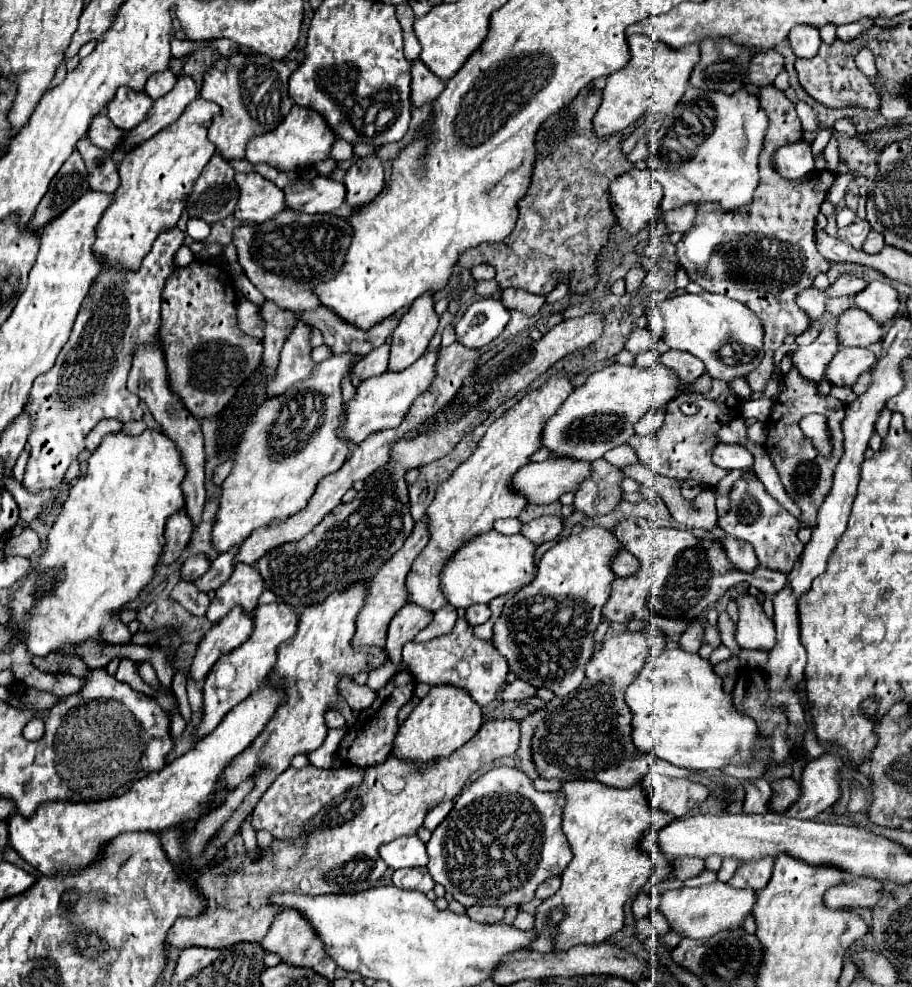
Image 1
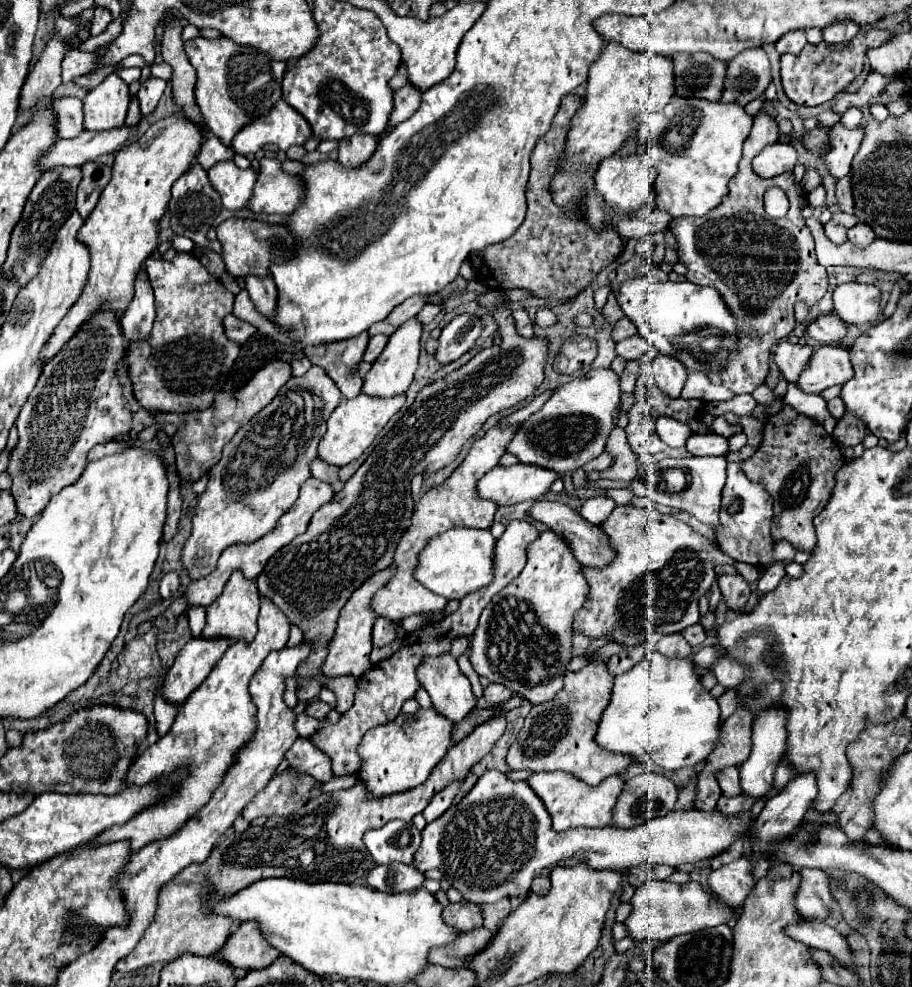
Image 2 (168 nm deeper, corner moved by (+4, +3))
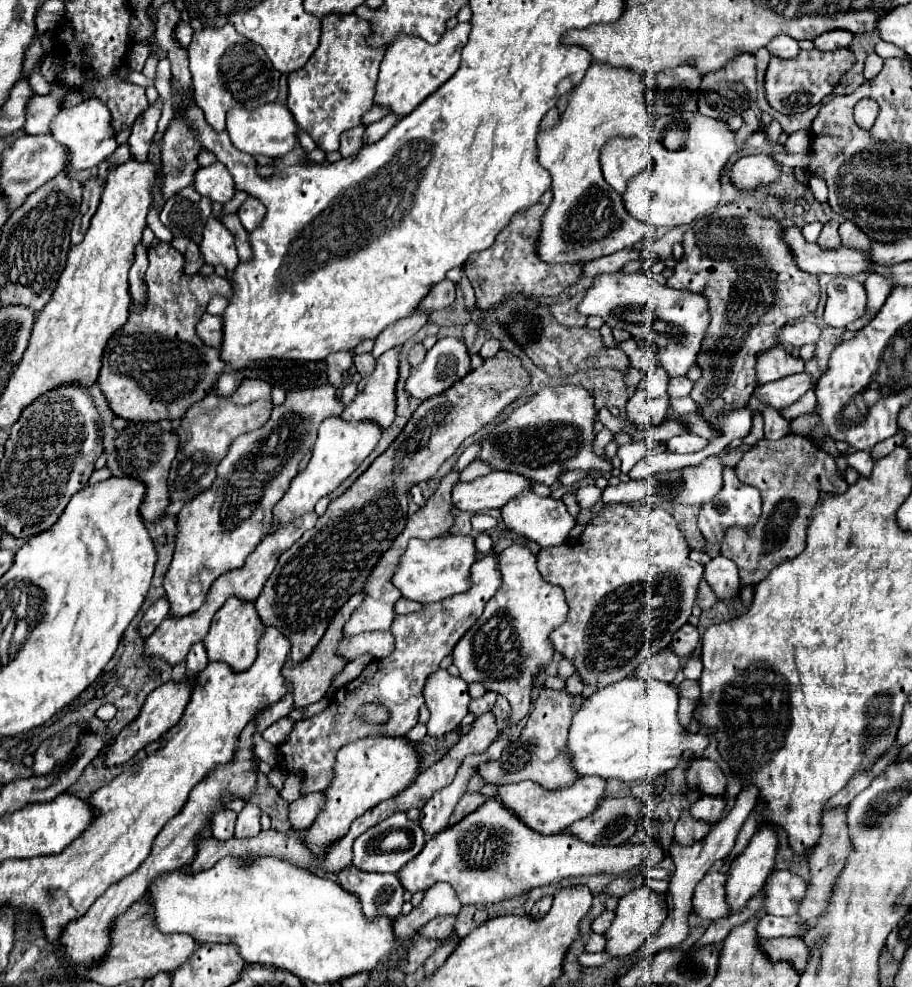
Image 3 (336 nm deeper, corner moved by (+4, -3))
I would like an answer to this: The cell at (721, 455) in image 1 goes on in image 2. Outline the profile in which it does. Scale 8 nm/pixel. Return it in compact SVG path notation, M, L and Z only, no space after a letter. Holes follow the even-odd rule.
M693 433L687 439L685 449L691 455L725 455L729 445L727 445L727 439L723 435L717 435L717 433Z

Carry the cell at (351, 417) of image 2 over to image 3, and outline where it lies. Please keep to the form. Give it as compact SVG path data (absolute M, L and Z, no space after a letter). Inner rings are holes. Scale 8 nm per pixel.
M329 417L329 419L325 419L325 421L321 423L321 427L319 427L319 437L317 437L317 443L315 443L315 447L313 447L313 457L311 457L307 469L301 471L301 473L291 481L287 493L285 493L283 499L275 505L275 511L273 511L273 513L275 513L275 519L279 521L277 525L283 525L283 523L287 523L287 521L293 521L293 519L301 517L303 513L313 511L315 503L317 503L323 495L329 495L335 487L339 487L339 485L361 465L361 461L375 449L375 445L379 443L381 435L383 435L383 429L377 429L377 425L373 425L371 421L345 421L345 419L341 419L341 417Z

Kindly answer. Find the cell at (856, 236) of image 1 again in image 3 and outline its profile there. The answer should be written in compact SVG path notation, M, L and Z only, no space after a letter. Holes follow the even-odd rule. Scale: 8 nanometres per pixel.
M827 221L825 227L823 227L823 231L821 231L821 235L819 235L819 239L817 239L817 243L821 247L825 247L825 249L839 247L841 245L841 239L839 239L837 229L839 229L839 221Z

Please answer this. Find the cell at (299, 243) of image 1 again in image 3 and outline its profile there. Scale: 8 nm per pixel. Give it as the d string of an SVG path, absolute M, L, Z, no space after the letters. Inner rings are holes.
M211 217L203 229L203 241L199 245L205 263L217 267L223 265L225 269L233 269L239 265L235 237L233 233L215 217Z

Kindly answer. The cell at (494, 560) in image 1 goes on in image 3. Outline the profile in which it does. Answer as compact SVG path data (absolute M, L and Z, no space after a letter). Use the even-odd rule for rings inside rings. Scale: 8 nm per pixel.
M443 535L429 541L411 539L391 581L407 599L419 603L437 603L469 589L469 573L475 561L477 549L471 535Z

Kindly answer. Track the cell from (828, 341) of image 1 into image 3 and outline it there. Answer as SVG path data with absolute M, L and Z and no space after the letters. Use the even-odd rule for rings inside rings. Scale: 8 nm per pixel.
M775 345L769 351L759 355L759 359L757 359L757 379L759 379L759 383L777 381L781 377L801 373L803 367L805 367L805 361L801 357L793 357L781 345Z

